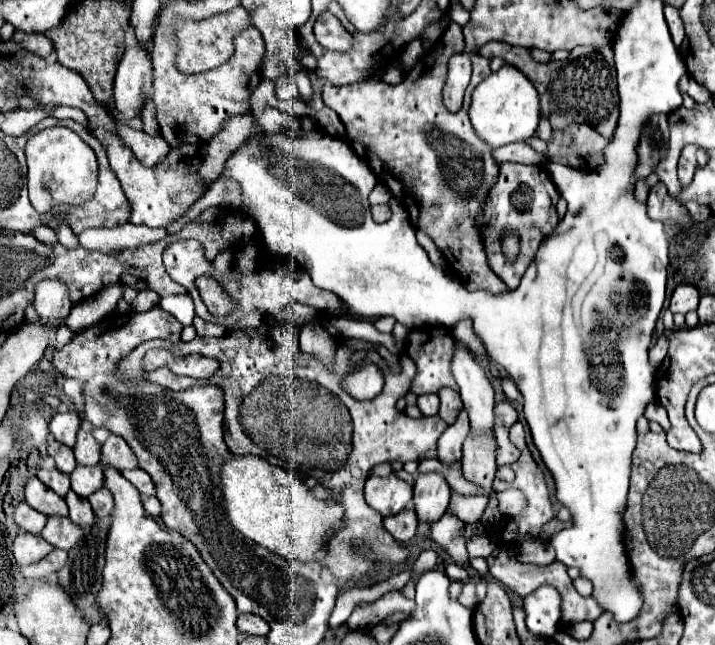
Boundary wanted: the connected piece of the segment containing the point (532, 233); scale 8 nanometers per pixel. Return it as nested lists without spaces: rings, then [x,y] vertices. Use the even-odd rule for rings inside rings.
[[[510,161],[500,165],[500,177],[490,191],[490,199],[484,207],[484,215],[480,215],[480,223],[484,223],[484,235],[488,235],[486,239],[488,263],[510,289],[514,289],[520,283],[524,271],[534,261],[534,255],[540,243],[544,241],[544,237],[548,237],[556,229],[558,199],[560,199],[560,193],[554,187],[544,167],[510,163]],[[506,233],[512,233],[520,239],[520,253],[512,261],[508,261],[506,255],[502,253],[502,239]]]

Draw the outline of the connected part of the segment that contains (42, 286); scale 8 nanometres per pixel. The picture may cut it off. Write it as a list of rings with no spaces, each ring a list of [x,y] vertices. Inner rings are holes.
[[[46,281],[36,285],[36,299],[34,309],[40,317],[40,325],[52,327],[52,333],[60,325],[64,325],[64,319],[70,315],[72,303],[68,299],[68,289],[60,281]]]

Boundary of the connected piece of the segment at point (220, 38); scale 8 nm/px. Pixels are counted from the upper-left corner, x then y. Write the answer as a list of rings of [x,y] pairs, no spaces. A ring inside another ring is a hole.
[[[238,5],[226,13],[202,19],[202,21],[180,20],[176,27],[176,45],[178,45],[176,67],[178,67],[178,71],[180,73],[202,73],[202,71],[208,71],[208,69],[214,69],[222,63],[226,63],[230,59],[230,55],[234,53],[232,37],[250,25],[250,14],[242,5]]]

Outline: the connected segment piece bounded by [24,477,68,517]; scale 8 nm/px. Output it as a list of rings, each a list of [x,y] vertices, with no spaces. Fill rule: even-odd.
[[[32,477],[26,483],[24,495],[26,495],[26,503],[30,507],[34,507],[36,511],[40,511],[48,517],[50,515],[68,515],[68,505],[66,505],[64,497],[56,495],[52,489],[44,487],[44,483],[40,483],[40,479],[36,479],[36,477]]]

